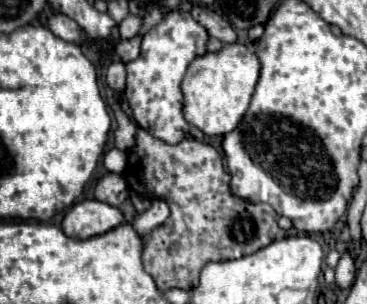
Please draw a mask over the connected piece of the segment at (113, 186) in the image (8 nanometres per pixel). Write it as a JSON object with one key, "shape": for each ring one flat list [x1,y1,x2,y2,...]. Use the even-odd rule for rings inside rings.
{"shape":[[108,173,98,181,94,195,96,195,98,201,104,201,104,203,114,205,114,207,120,207,122,203,128,201,128,185,120,175]]}

